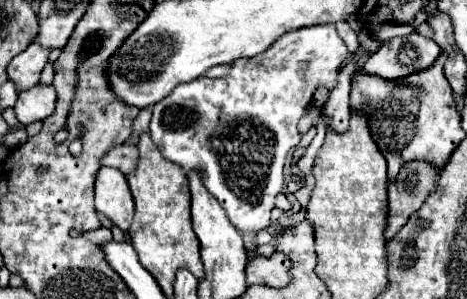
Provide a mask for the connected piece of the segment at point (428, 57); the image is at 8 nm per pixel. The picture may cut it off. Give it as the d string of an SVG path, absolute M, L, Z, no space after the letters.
M413 31L405 37L393 37L371 53L363 65L363 71L375 73L385 79L401 79L407 73L421 71L433 65L441 49L433 39L427 39Z

